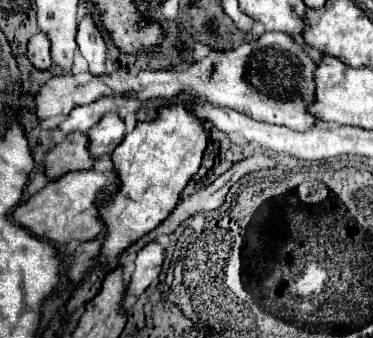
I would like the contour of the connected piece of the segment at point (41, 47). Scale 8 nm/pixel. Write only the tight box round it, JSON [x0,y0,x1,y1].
[28,32,52,70]

